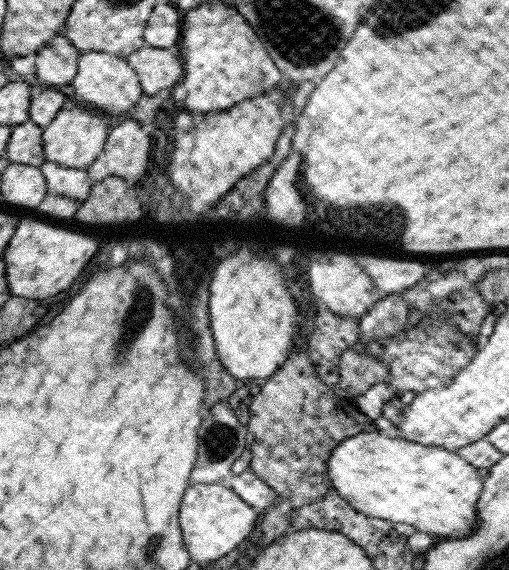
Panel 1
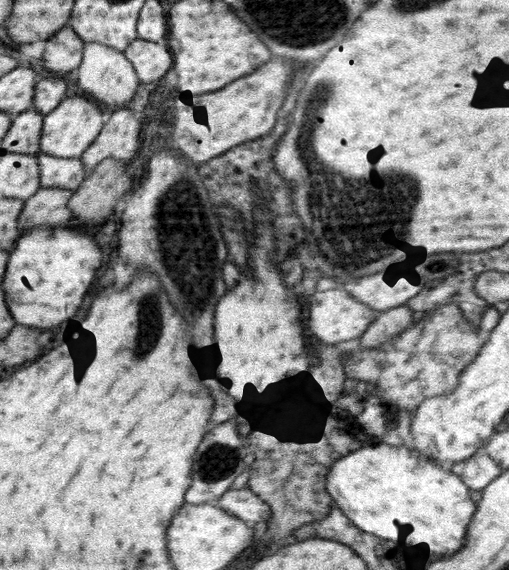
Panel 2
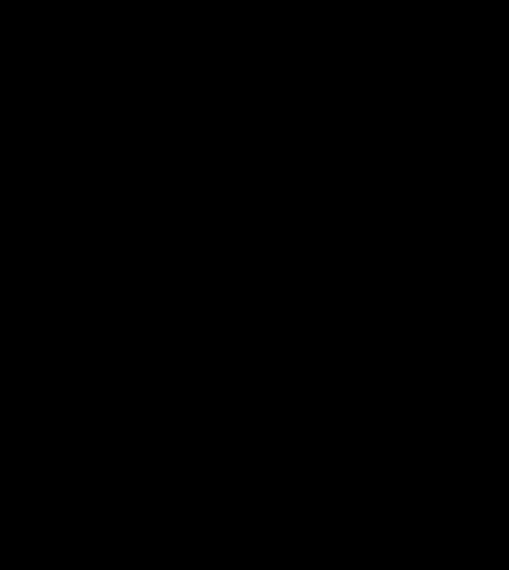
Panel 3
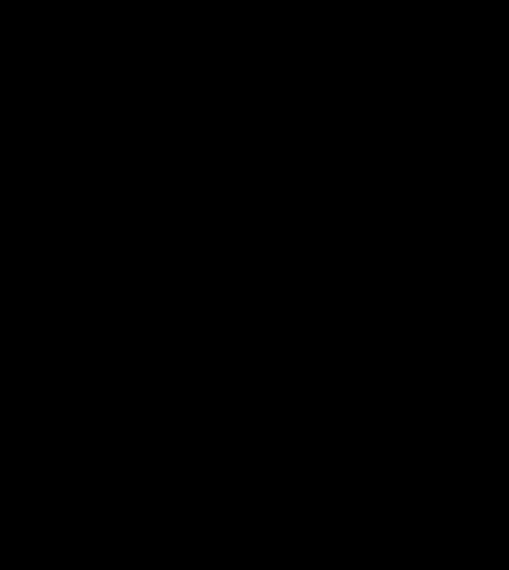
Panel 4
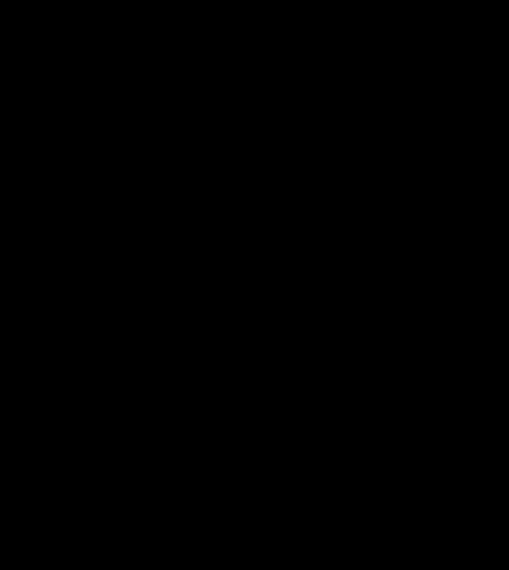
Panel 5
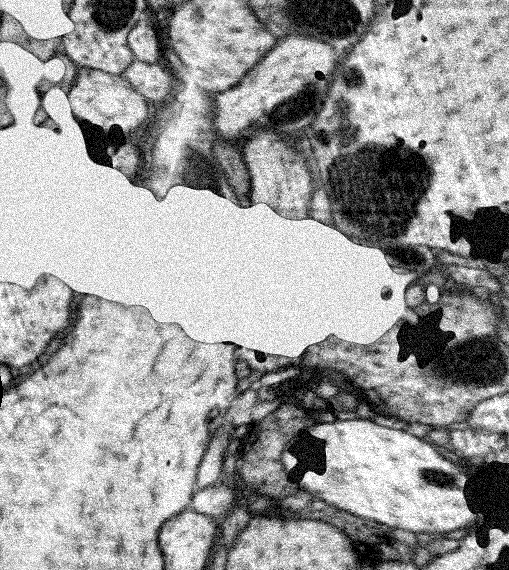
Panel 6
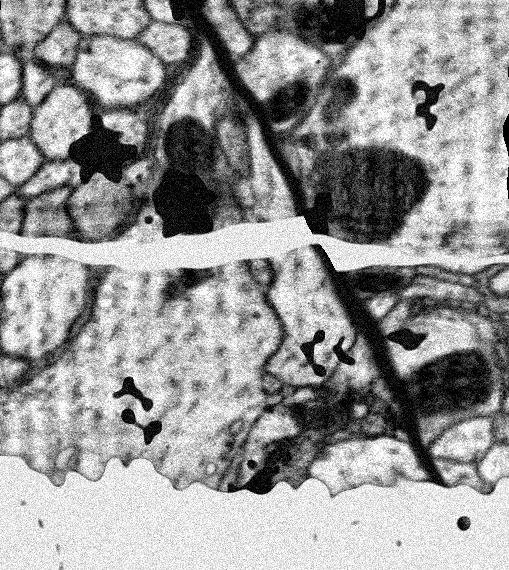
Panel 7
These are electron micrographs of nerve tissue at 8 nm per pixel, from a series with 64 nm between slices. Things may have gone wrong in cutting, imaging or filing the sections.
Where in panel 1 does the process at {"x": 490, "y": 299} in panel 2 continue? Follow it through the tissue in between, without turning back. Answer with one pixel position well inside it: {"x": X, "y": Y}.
{"x": 496, "y": 288}

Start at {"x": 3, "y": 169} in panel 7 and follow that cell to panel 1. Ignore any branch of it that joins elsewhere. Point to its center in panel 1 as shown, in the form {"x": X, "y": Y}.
{"x": 22, "y": 185}

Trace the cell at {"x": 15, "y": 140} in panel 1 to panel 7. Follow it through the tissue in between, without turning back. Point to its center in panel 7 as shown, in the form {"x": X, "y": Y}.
{"x": 14, "y": 121}

